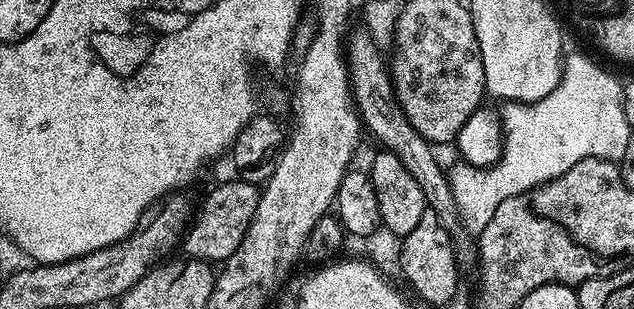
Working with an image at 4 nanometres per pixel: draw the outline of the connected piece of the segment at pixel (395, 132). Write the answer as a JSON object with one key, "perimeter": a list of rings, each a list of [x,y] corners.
{"perimeter":[[[359,28],[347,35],[345,44],[345,65],[348,68],[349,86],[352,88],[354,105],[359,113],[360,120],[365,131],[368,130],[381,142],[383,149],[390,154],[396,154],[402,164],[406,164],[406,172],[418,180],[418,184],[424,193],[424,201],[427,209],[439,215],[441,222],[451,228],[453,243],[456,247],[456,261],[461,267],[475,267],[478,262],[478,246],[465,232],[463,226],[457,224],[460,221],[460,213],[454,204],[454,192],[446,170],[440,167],[436,159],[433,143],[427,142],[416,131],[414,124],[406,120],[402,108],[396,99],[396,92],[392,88],[391,73],[388,71],[385,59],[382,60],[381,49],[377,46],[369,31]]]}

